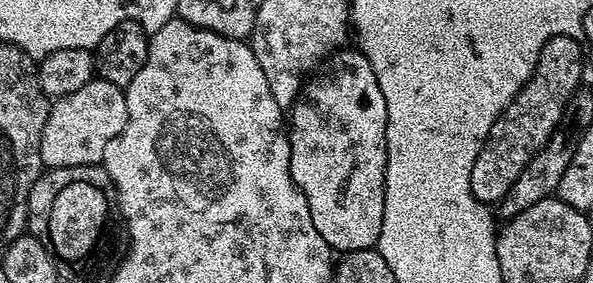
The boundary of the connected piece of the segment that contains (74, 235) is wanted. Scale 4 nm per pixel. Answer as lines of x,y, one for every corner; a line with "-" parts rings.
96,164
83,166
76,179
56,192
50,204
49,226
45,230
47,239
43,246
53,256
65,256
65,260
77,260
77,256
85,256
85,248
93,244
93,236
97,236
97,224
105,220
105,208
109,208
109,191
113,188
111,178
104,167

